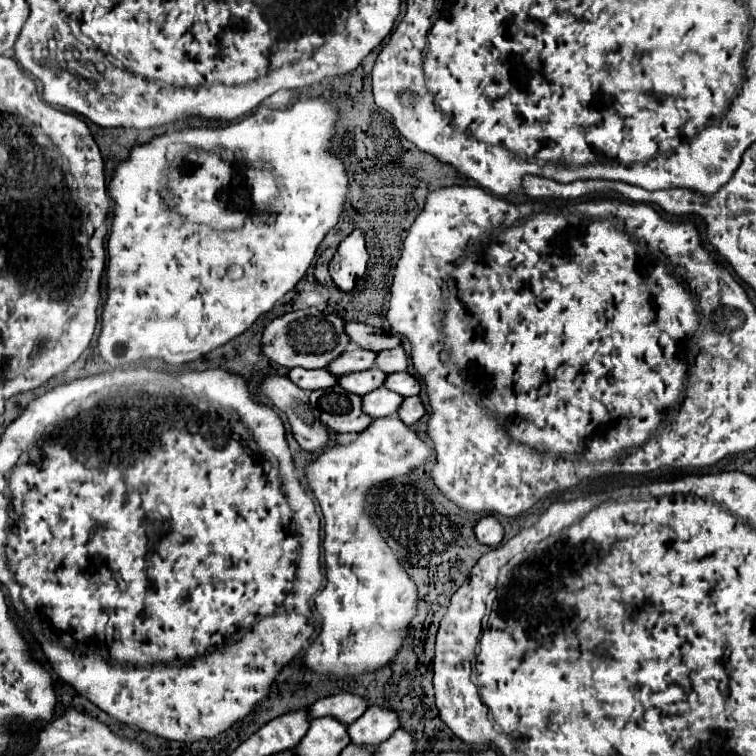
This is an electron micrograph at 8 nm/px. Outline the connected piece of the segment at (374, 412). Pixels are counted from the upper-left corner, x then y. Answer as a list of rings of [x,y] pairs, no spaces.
[[[381,386],[379,390],[373,390],[371,394],[363,396],[363,410],[371,418],[381,418],[381,416],[395,416],[397,410],[401,408],[403,396],[397,392],[391,392],[389,388]]]

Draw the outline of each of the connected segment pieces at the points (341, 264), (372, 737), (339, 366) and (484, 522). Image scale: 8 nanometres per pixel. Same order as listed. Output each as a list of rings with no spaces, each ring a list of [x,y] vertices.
[[[353,230],[337,248],[331,264],[329,274],[339,290],[353,290],[355,282],[363,276],[367,268],[367,248],[365,248],[365,234],[363,230]]]
[[[369,706],[367,712],[349,726],[349,736],[351,736],[353,744],[379,746],[399,726],[401,726],[399,712],[395,712],[387,706]]]
[[[351,346],[345,354],[341,354],[341,358],[337,358],[329,364],[329,372],[333,372],[335,376],[345,376],[351,372],[369,370],[375,366],[375,360],[377,360],[377,354],[357,348],[357,346]]]
[[[487,514],[487,516],[481,516],[477,522],[475,522],[475,536],[481,544],[487,544],[487,546],[497,546],[501,540],[503,540],[503,526],[501,522]]]

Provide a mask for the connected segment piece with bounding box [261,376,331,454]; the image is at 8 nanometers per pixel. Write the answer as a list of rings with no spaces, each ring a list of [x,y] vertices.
[[[267,376],[263,380],[261,392],[287,414],[291,432],[295,434],[295,440],[303,450],[319,454],[331,444],[329,430],[319,420],[317,408],[311,408],[309,398],[305,394],[299,394],[305,390],[299,390],[289,378]]]

